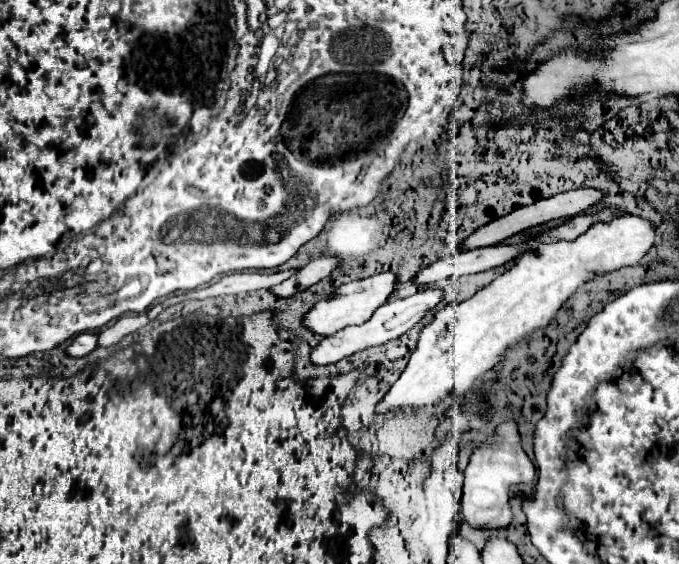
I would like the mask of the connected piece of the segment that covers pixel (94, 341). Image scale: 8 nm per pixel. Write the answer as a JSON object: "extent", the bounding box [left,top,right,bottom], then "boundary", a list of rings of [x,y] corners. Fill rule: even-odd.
{"extent":[67,332,99,358],"boundary":[[[85,332],[83,336],[77,336],[77,338],[73,340],[73,344],[67,348],[67,354],[69,354],[69,356],[75,356],[75,358],[87,356],[87,354],[93,352],[97,346],[99,346],[99,336],[97,336],[95,332],[91,332],[91,334]]]}

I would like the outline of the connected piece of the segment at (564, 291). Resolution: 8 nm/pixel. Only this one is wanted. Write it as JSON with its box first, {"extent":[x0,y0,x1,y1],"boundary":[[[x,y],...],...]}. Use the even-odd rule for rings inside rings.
{"extent":[377,216,657,414],"boundary":[[[623,216],[623,220],[615,220],[611,224],[597,224],[595,228],[589,228],[583,236],[579,236],[573,242],[555,242],[547,246],[539,246],[537,252],[523,254],[511,270],[507,270],[503,276],[493,280],[489,286],[479,290],[473,298],[455,304],[445,306],[433,316],[433,322],[429,322],[421,330],[421,338],[417,344],[417,350],[413,352],[405,372],[401,378],[391,386],[383,402],[377,406],[377,414],[391,412],[395,408],[421,408],[429,406],[431,402],[443,400],[447,396],[461,396],[471,388],[477,376],[491,370],[509,348],[513,348],[519,340],[529,336],[537,328],[545,328],[549,320],[557,314],[561,304],[589,278],[619,270],[623,266],[635,266],[639,264],[653,248],[657,246],[657,226],[643,218],[643,216]]]}

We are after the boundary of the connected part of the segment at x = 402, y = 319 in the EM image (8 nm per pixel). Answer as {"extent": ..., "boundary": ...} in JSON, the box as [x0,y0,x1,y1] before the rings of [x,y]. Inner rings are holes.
{"extent":[311,288,443,364],"boundary":[[[427,288],[423,292],[417,292],[409,298],[403,298],[403,300],[393,300],[391,304],[385,304],[383,308],[377,308],[373,312],[373,316],[359,324],[359,326],[347,326],[331,336],[325,336],[323,342],[313,350],[311,354],[311,360],[313,364],[333,364],[333,362],[339,362],[341,358],[345,356],[351,356],[363,348],[369,348],[369,346],[379,346],[383,342],[389,342],[393,338],[399,338],[401,334],[405,334],[407,330],[411,330],[417,322],[421,322],[429,310],[433,310],[439,302],[443,300],[443,290],[439,288]]]}

